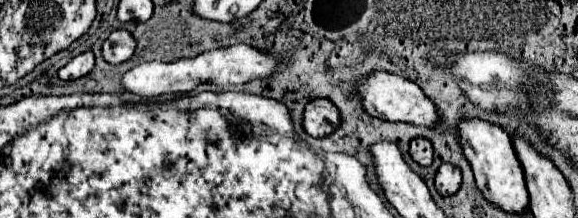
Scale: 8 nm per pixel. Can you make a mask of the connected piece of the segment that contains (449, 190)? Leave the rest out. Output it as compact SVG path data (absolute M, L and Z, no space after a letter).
M443 163L443 167L439 167L435 175L435 189L443 197L447 197L447 195L457 193L459 185L461 185L461 171L451 163Z

